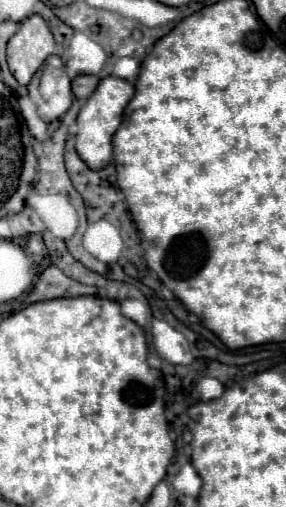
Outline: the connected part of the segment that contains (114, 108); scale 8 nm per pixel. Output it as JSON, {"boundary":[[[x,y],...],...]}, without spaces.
{"boundary":[[[104,77],[98,83],[96,91],[82,105],[78,119],[76,119],[76,125],[78,125],[76,151],[88,167],[102,169],[112,161],[112,135],[116,133],[116,129],[122,121],[124,107],[128,105],[132,95],[134,95],[134,85],[130,81],[120,79],[120,77]]]}

